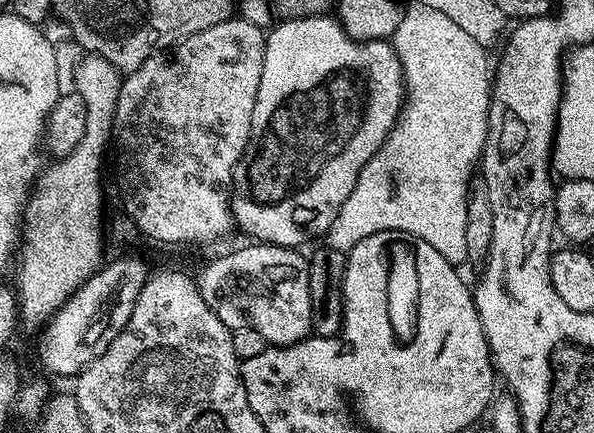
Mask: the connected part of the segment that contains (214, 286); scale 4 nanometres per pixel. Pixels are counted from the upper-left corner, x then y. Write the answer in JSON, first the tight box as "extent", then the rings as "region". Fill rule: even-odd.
{"extent":[195,242,312,346],"region":[[[248,242],[237,252],[228,252],[217,260],[212,260],[200,276],[195,277],[200,293],[206,304],[227,328],[253,328],[266,338],[269,346],[283,346],[298,343],[312,332],[312,307],[310,306],[310,286],[308,285],[308,260],[300,257],[295,248],[280,248],[277,244]]]}

